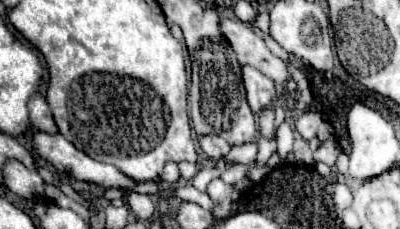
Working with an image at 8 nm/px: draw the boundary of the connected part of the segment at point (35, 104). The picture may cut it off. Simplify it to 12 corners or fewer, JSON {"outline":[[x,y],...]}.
{"outline":[[40,94],[30,100],[30,120],[36,130],[58,132],[52,110]]}

